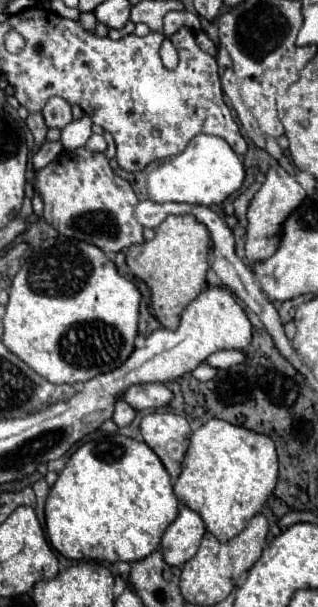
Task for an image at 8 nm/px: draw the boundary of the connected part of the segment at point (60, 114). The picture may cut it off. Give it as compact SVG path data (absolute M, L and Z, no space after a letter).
M52 96L46 102L42 114L44 114L44 120L46 120L48 128L60 128L62 130L66 124L72 122L70 104L64 98L60 98L60 96Z

